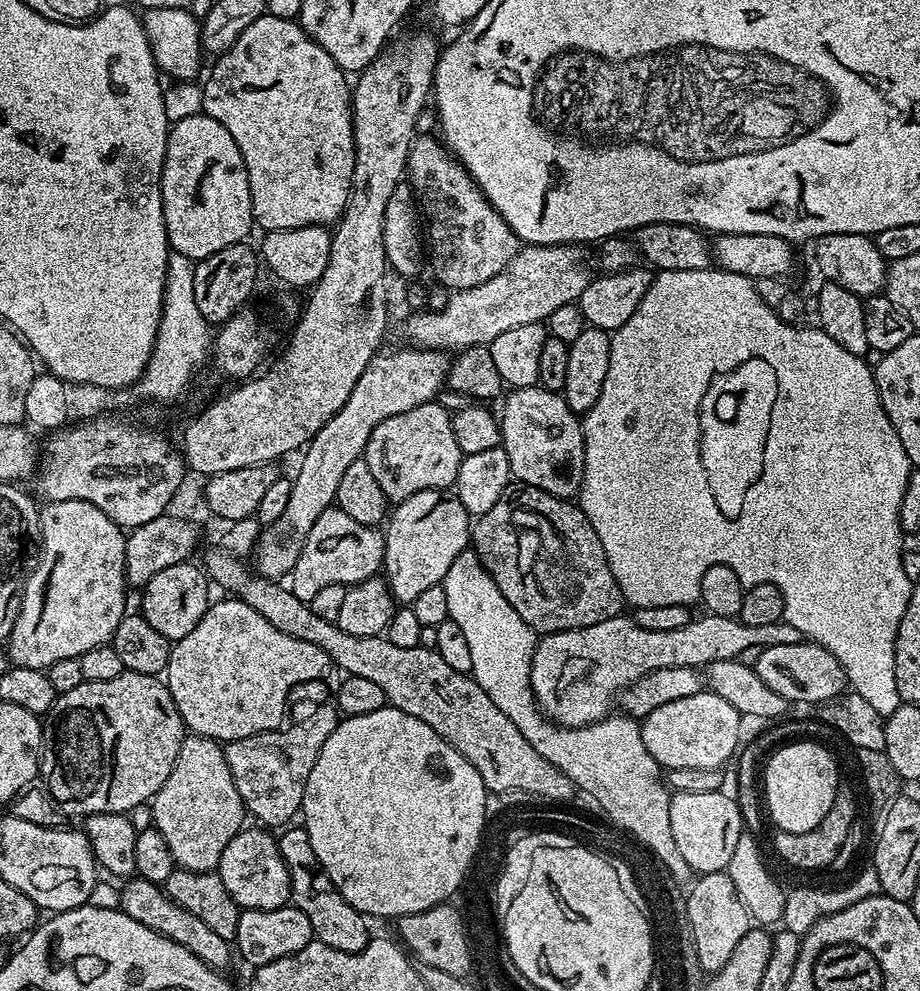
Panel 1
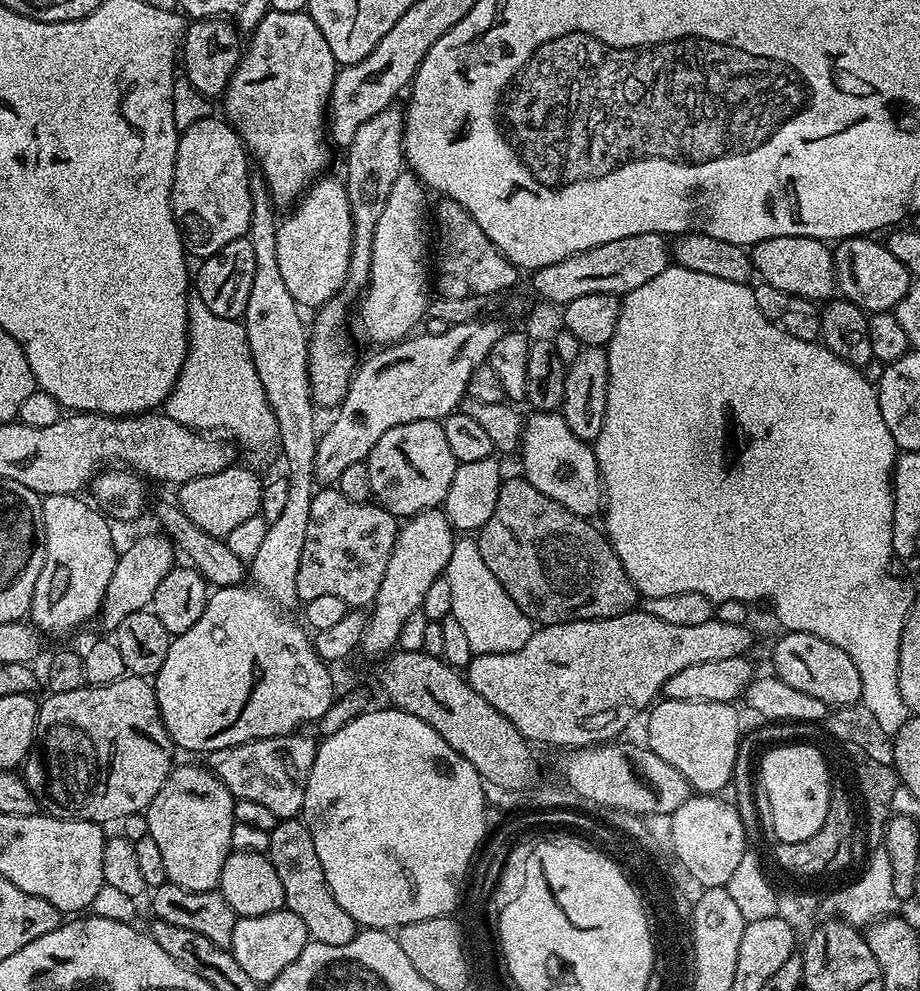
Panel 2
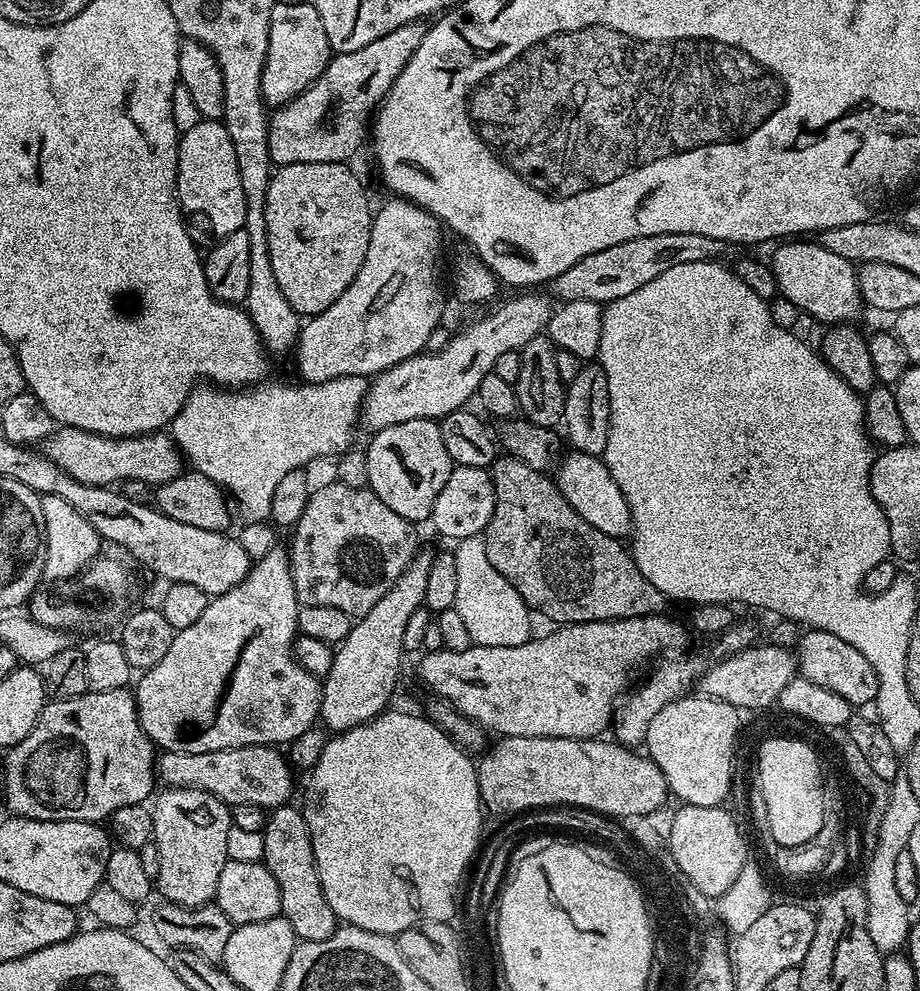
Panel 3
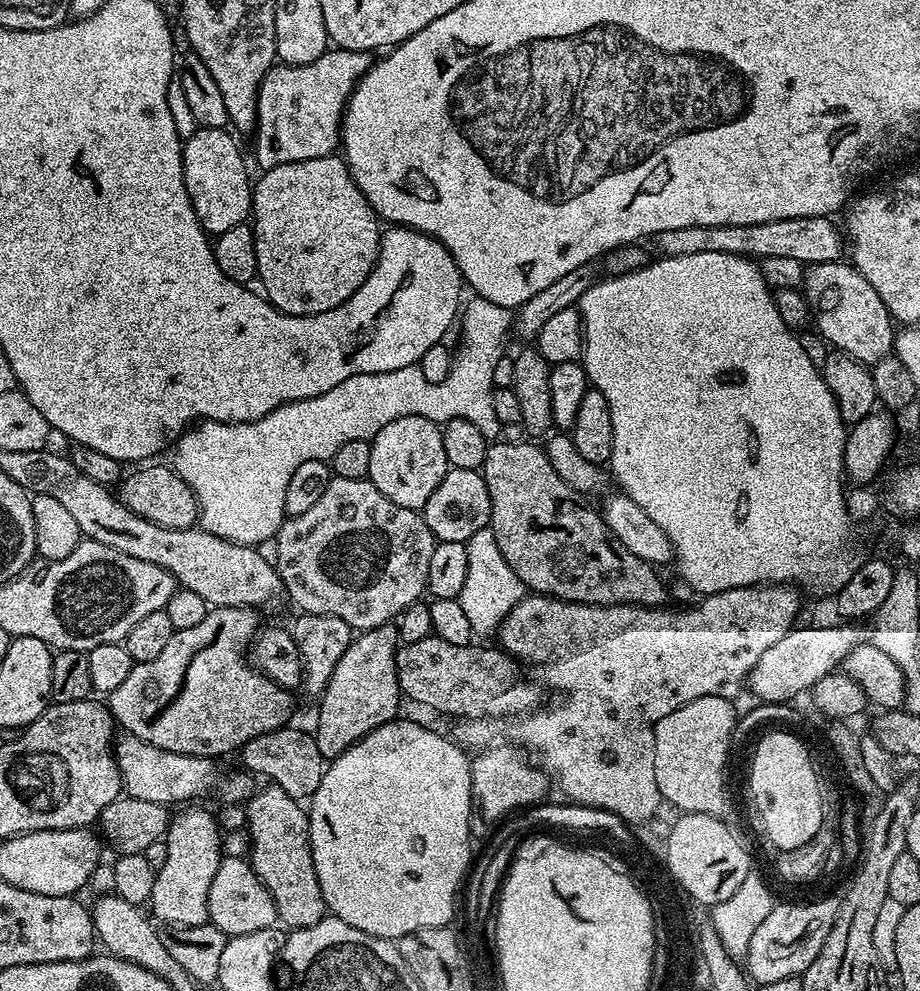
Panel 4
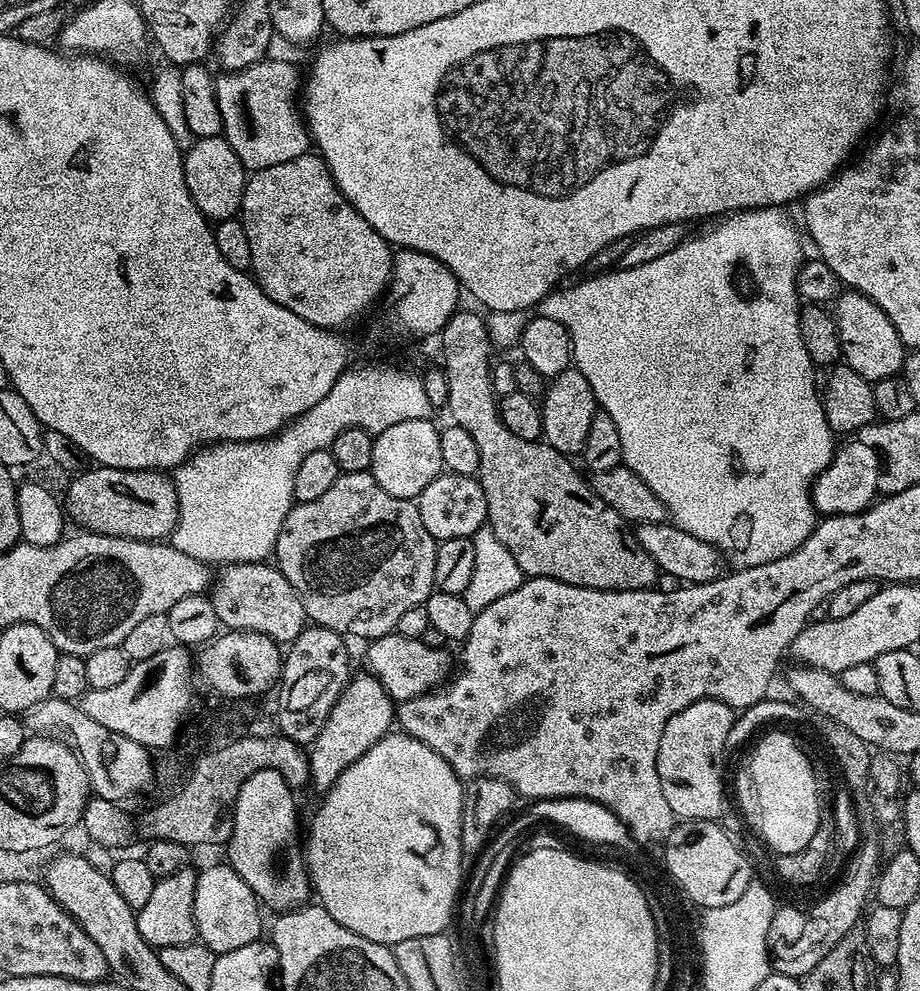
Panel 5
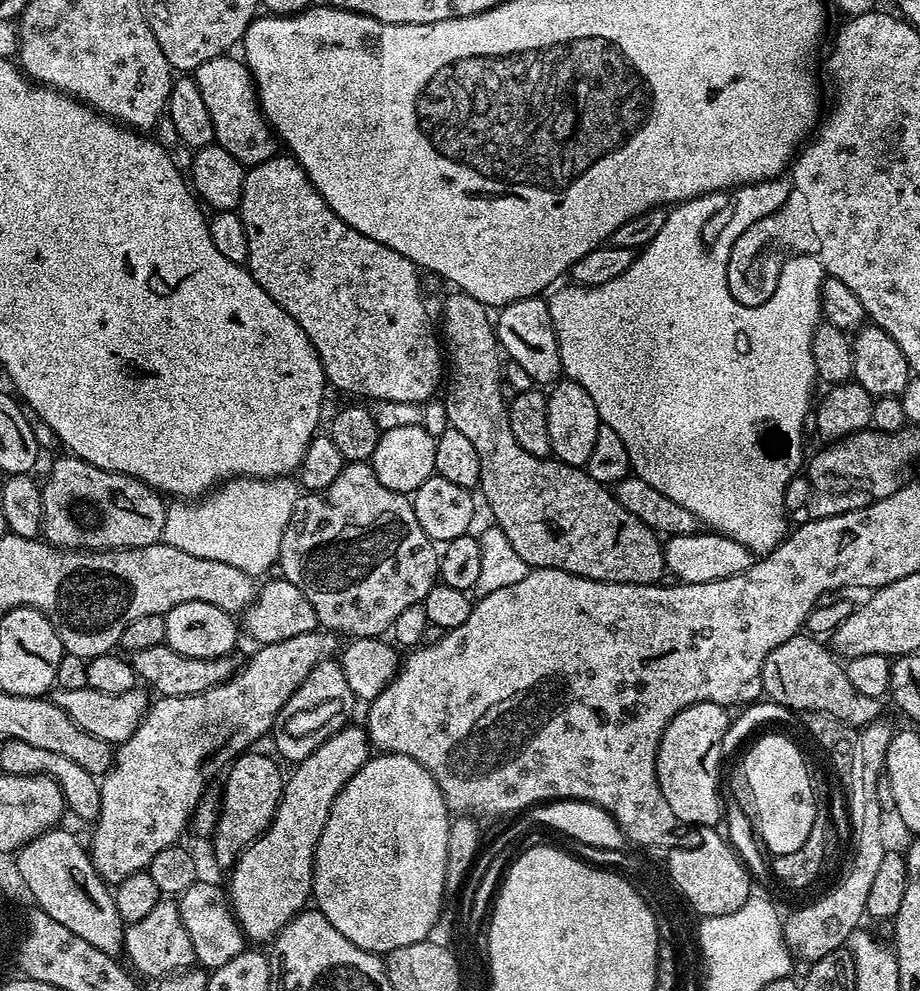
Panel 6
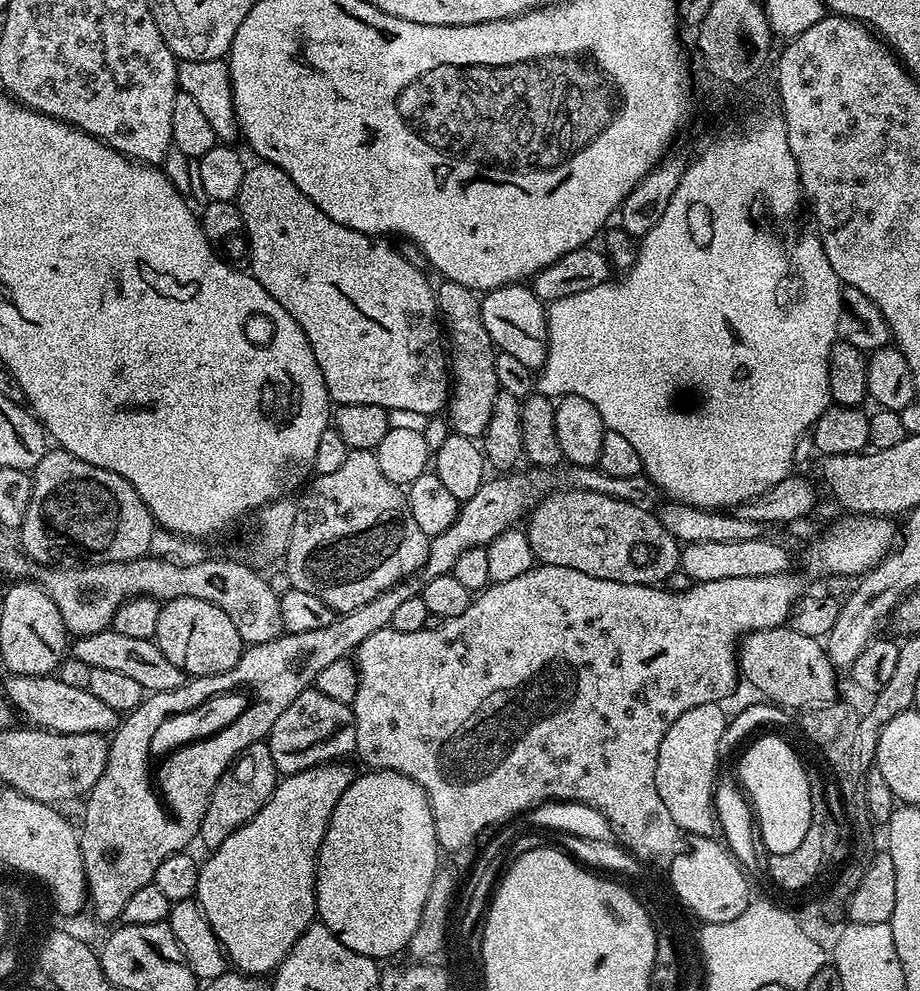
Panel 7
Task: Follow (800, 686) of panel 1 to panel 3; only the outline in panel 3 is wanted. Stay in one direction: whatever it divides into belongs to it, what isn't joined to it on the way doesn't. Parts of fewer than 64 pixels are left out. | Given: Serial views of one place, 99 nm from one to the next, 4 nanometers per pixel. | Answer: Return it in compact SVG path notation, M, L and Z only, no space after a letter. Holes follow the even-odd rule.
M808 630L805 636L794 647L796 666L803 679L814 682L814 686L826 686L826 690L834 690L834 694L842 694L846 702L854 706L871 705L878 694L878 674L874 674L874 666L870 666L864 655L854 646L842 642L838 634Z

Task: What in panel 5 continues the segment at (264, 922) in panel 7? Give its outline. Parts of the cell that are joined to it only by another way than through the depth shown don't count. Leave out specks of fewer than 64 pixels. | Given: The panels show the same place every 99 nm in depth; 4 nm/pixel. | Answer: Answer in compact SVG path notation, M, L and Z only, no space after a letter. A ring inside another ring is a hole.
M371 674L364 676L353 675L344 689L340 691L340 696L334 702L322 730L312 739L310 747L307 749L308 765L310 766L310 784L316 787L320 794L328 791L330 785L374 742L378 742L382 737L388 735L394 728L394 702L388 696L388 691Z

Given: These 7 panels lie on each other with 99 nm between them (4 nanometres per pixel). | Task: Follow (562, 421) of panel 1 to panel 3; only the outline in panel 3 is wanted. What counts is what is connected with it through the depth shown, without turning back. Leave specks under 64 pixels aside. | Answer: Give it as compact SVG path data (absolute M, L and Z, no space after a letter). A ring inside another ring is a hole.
M575 450L569 453L569 456L561 455L554 468L556 488L562 498L566 498L566 502L570 502L573 510L582 518L586 518L586 522L590 522L594 530L602 530L602 534L623 541L632 531L632 515L622 490L618 490L618 482L614 482L601 457Z

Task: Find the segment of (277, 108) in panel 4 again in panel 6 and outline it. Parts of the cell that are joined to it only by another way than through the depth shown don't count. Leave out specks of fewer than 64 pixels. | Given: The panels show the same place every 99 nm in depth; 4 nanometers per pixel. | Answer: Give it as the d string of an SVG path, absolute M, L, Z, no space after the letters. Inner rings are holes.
M225 54L202 62L194 73L198 90L202 90L202 102L210 110L210 122L214 122L215 143L221 144L227 152L234 154L239 164L251 166L266 162L278 152L278 137L272 131L264 113L260 111L260 102L251 72L243 59Z

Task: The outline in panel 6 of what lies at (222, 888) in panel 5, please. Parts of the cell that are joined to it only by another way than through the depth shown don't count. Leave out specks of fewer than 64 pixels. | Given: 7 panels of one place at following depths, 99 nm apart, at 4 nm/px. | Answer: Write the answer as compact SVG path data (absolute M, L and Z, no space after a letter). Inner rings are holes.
M198 878L185 892L178 897L182 926L186 926L186 934L190 934L190 942L194 946L196 964L205 970L215 970L226 966L230 958L245 951L246 937L236 913L232 910L229 897L216 884L204 878Z

